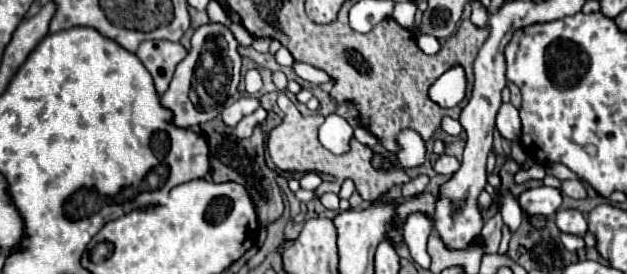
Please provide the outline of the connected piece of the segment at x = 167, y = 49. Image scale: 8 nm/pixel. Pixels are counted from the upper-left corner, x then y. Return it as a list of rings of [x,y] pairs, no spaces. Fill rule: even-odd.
[[[148,40],[140,44],[140,48],[136,50],[136,56],[146,66],[146,70],[152,74],[158,96],[162,96],[168,90],[174,68],[178,66],[178,62],[186,58],[186,54],[188,50],[180,42]]]

